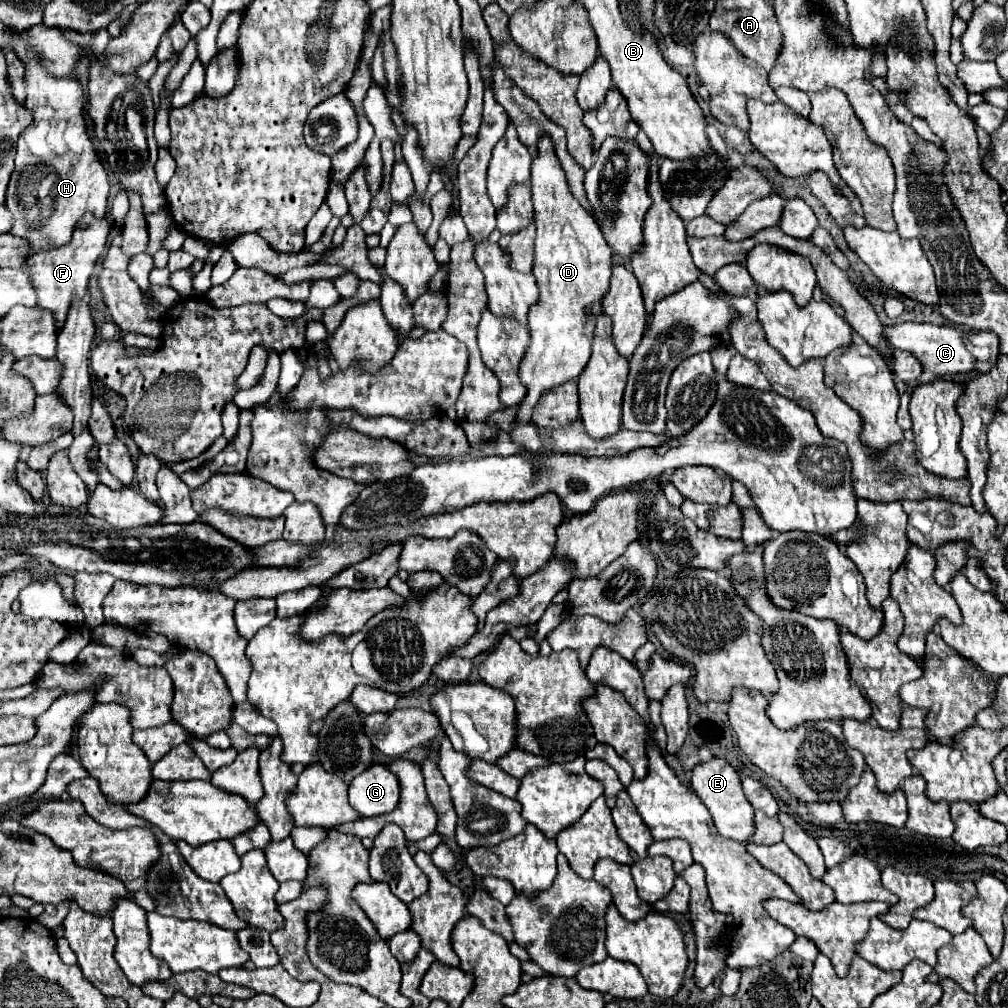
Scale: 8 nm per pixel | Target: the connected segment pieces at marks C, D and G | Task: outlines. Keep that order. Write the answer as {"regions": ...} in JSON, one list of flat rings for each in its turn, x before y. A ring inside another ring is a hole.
{"regions":[[[904,322,904,324,894,324,894,326,884,326,886,340,892,348,908,350,916,354,916,358,922,362,922,378,906,382,910,386,916,387,918,384,928,384,938,376,946,374,958,374,958,372,988,372,994,366,994,360,1000,352,998,348,998,338,992,332,962,332,950,326,936,326,936,324,914,324,914,322],[966,342,972,342,972,350,968,350]],[[542,134,536,144,530,184,536,224,534,276,540,288,540,302,528,312,530,346,520,364,520,380,526,384,528,394,520,404,516,428,510,434,528,454,542,458,546,452,540,446,538,428,528,420,542,392,576,378,584,370,592,352,594,336,594,316,588,318,584,306,598,304,606,294,612,272,612,252,594,216,572,196,562,164,554,152,554,142,546,134]],[[372,764,350,782,350,806,362,816,388,814,398,806,400,782,386,764]]]}

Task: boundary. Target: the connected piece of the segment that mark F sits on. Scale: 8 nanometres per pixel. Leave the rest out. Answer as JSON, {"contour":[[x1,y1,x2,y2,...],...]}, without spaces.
{"contour":[[88,214,88,218,84,218,76,226,70,244,60,246,60,248,50,248,46,252,38,252,28,258,28,262,26,262,28,276,30,276,30,282,34,284,34,290,38,296,38,306,46,308,54,314,58,330,62,330,62,324,68,316,68,310,72,304,72,294,82,296,86,292,88,278,96,266,96,260,104,252,108,232,110,232,108,220,98,220,92,214]]}

